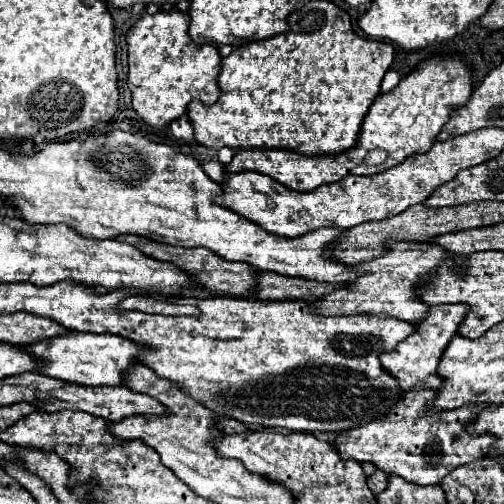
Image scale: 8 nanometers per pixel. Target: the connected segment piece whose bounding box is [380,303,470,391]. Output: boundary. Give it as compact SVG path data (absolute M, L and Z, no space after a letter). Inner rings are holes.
M456 303L456 305L436 305L430 307L426 313L426 319L414 323L414 331L394 347L394 351L386 351L380 355L380 365L382 369L390 371L400 383L404 391L408 391L414 385L422 385L426 389L438 389L442 385L442 379L436 375L436 367L440 363L440 357L444 349L448 347L450 339L456 335L458 325L464 321L468 313L468 305Z

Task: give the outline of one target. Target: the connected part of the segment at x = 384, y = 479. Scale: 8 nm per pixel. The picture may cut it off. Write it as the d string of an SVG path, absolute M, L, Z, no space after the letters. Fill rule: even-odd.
M376 471L376 473L368 479L368 487L370 487L370 491L372 491L374 495L380 493L382 489L386 489L386 485L388 485L388 475L382 473L382 471Z

